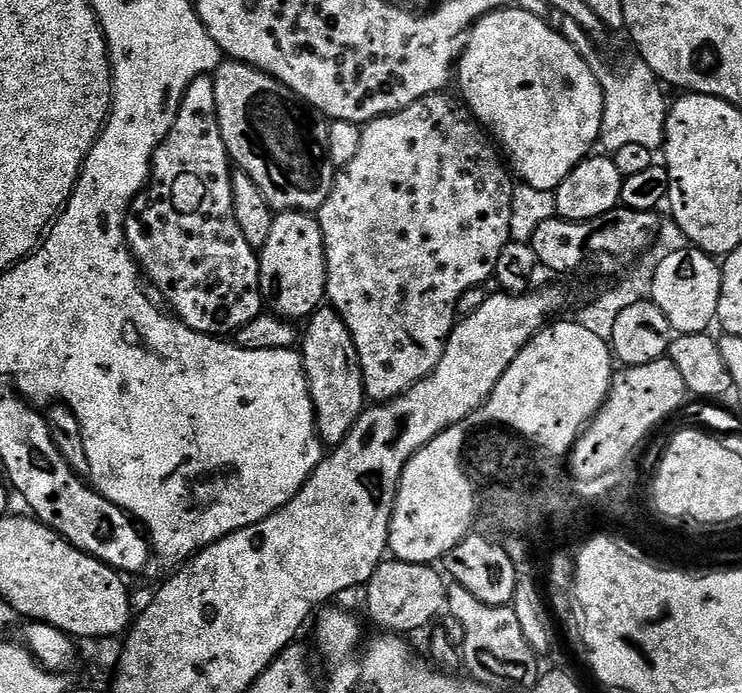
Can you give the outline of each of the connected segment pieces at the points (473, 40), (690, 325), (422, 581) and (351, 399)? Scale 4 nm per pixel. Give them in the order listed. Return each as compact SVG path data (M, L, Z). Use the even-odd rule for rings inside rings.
M500 8L472 25L460 56L458 84L459 80L459 95L468 111L494 137L511 171L531 187L555 193L570 170L577 168L593 151L592 143L599 141L604 95L596 75L553 25L551 28L542 17L524 8Z
M694 247L678 250L663 259L662 263L658 265L653 276L651 301L658 306L658 310L662 310L662 314L666 314L666 322L670 322L673 333L698 334L699 332L708 332L711 329L711 324L717 323L716 311L722 290L721 271L721 265L713 257Z
M395 558L381 560L366 585L368 616L380 627L377 629L388 634L409 634L419 628L427 629L437 619L435 616L445 611L448 602L448 584L436 570L430 564L402 562Z
M321 306L307 317L306 325L302 332L302 339L298 345L298 351L304 358L304 369L310 386L310 394L316 411L316 433L320 436L320 443L325 446L340 444L350 434L354 422L363 414L366 407L364 394L364 379L362 378L362 366L358 362L358 350L354 346L354 338L346 326L346 322L337 314L331 306Z

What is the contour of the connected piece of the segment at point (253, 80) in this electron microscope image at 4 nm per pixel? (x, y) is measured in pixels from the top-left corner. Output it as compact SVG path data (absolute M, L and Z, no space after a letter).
M229 59L227 62L221 63L215 69L214 79L216 82L216 105L218 106L218 122L222 130L222 142L228 151L228 159L239 171L250 174L250 178L254 178L254 183L258 185L258 190L262 190L262 194L266 194L266 202L270 202L270 206L277 213L282 212L306 212L315 213L326 202L326 198L330 194L330 190L336 181L338 169L334 166L334 162L330 162L330 138L328 137L329 121L321 112L309 106L301 96L294 94L282 82L278 82L270 74L266 74L262 70L258 70L254 66L244 64L241 60Z

